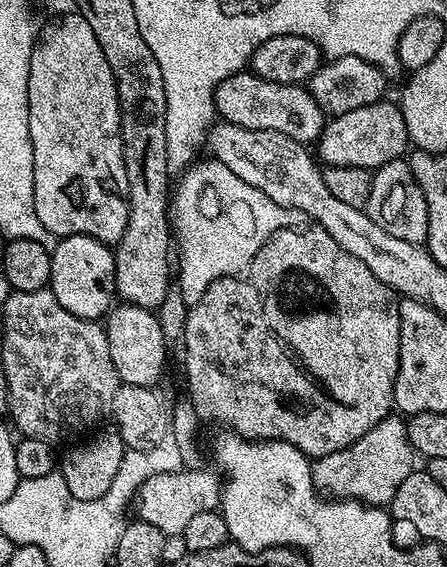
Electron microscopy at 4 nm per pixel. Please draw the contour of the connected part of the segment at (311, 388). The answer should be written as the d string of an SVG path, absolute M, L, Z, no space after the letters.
M319 226L308 227L302 227L300 230L297 228L287 228L283 232L276 232L261 247L259 254L255 254L255 258L249 264L244 274L220 276L214 284L207 288L199 303L192 305L188 309L183 360L185 360L185 380L189 383L187 399L191 401L193 409L197 411L198 421L205 423L206 420L209 424L221 424L217 426L224 426L228 431L236 432L238 436L242 436L245 440L256 440L258 442L262 440L282 440L291 446L295 446L304 456L316 458L326 456L327 454L335 454L335 450L343 450L347 446L351 446L351 442L363 438L363 434L367 434L367 430L374 428L383 417L390 415L394 411L393 391L395 390L395 378L399 370L399 297L396 292L392 292L383 282L379 282L379 278L375 278L375 274L371 274L371 270L367 270L367 266L363 266L363 262L359 262L359 258L355 258L355 254L347 254L347 250L343 250L343 246L339 246L339 242L335 242L335 238L331 238L331 234L327 234L327 230L323 230Z

